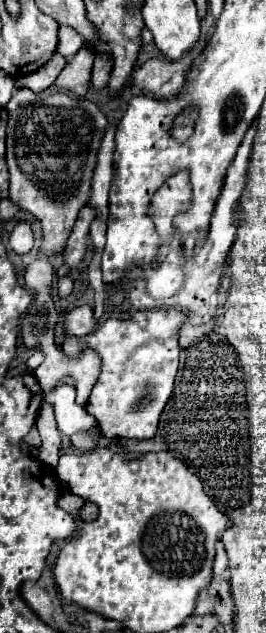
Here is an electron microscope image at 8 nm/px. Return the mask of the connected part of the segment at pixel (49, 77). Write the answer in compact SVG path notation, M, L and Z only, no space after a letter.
M55 54L49 64L41 66L39 70L35 70L35 72L23 76L23 78L17 78L17 88L27 86L27 88L31 88L33 92L39 94L39 92L47 90L47 88L55 82L59 70L61 70L65 64L67 64L67 60L65 60L61 54Z

